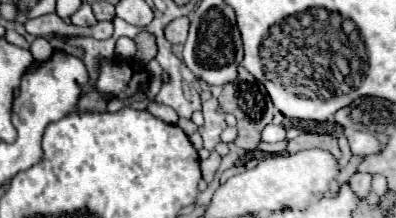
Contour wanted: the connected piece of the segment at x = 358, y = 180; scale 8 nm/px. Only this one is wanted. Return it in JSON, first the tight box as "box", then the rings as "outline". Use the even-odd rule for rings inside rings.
{"box":[350,172,372,198],"outline":[[[358,172],[358,174],[354,174],[350,186],[354,188],[354,192],[356,192],[360,198],[364,198],[364,196],[368,194],[368,190],[370,190],[370,182],[372,182],[372,174],[362,174],[362,172]]]}

